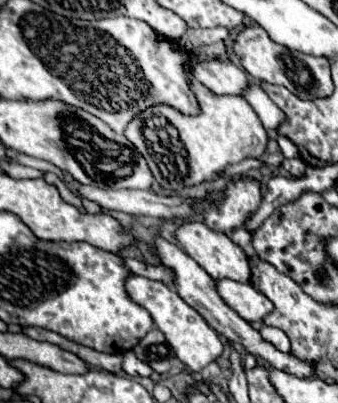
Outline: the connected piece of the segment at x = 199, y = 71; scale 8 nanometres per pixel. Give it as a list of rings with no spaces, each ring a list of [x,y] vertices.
[[[191,60],[193,76],[215,94],[241,94],[247,86],[247,76],[241,68],[223,60]]]

